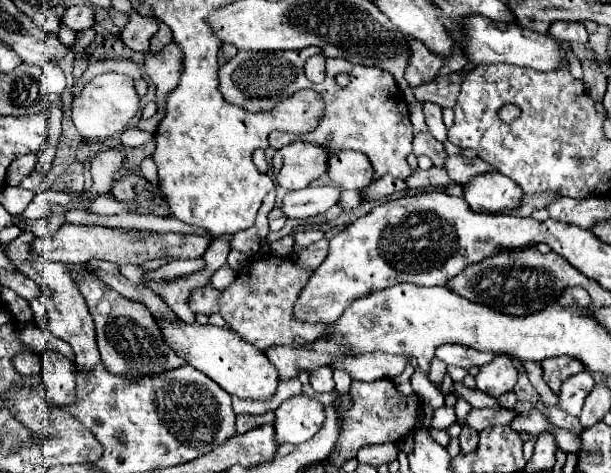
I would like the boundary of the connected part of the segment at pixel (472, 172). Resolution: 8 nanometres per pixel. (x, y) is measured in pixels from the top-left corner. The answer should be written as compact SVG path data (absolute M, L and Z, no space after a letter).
M449 156L445 168L455 184L467 184L473 176L497 172L497 168L491 168L491 164L485 164L481 158L465 158L465 156Z

